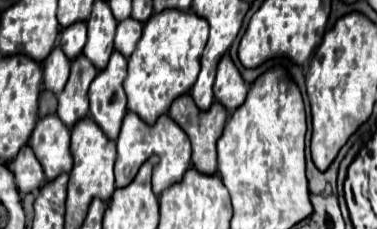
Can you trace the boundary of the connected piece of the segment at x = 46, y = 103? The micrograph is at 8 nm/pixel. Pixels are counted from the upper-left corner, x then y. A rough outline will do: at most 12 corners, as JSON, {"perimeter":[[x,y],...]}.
{"perimeter":[[40,93],[40,117],[56,113],[56,95]]}

